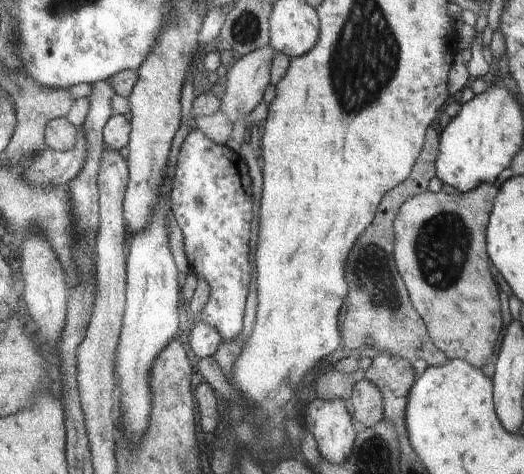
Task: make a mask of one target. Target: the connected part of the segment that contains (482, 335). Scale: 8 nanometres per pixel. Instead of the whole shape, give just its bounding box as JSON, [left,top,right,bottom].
[396,183,505,369]

